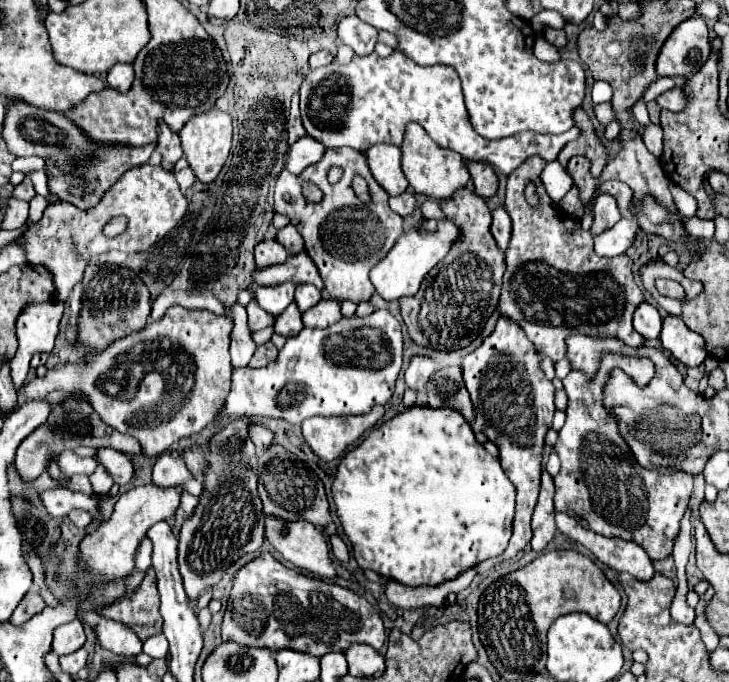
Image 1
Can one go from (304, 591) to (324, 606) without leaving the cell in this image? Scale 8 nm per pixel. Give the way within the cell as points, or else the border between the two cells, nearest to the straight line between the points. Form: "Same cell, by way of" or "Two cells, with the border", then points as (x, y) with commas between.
Same cell, by way of (310, 610)

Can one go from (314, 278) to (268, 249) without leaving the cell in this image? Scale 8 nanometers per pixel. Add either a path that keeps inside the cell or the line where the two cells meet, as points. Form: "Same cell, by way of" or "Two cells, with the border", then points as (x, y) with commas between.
Two cells, with the border (256, 267), (266, 268), (267, 266), (272, 266), (273, 264), (282, 264), (284, 261), (287, 261), (288, 255)

